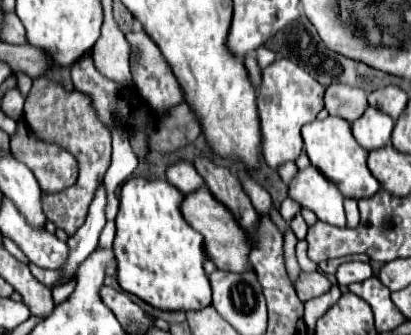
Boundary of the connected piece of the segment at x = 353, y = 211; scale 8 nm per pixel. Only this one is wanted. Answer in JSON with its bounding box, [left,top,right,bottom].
[345,199,359,227]

